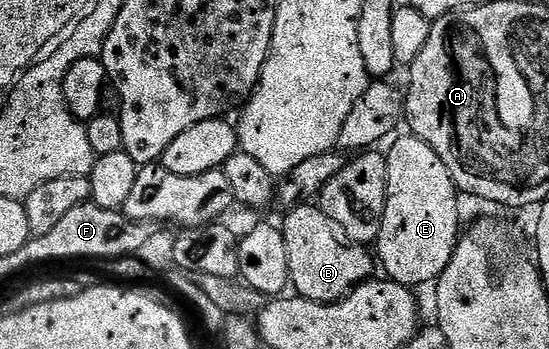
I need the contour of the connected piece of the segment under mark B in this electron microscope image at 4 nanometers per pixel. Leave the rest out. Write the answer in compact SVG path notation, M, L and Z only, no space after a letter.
M311 203L301 204L285 216L288 217L285 218L284 224L282 223L282 231L286 242L288 279L291 287L296 287L295 295L299 299L332 304L336 300L343 300L349 292L373 275L373 253L367 247L341 242L332 221L319 207Z

